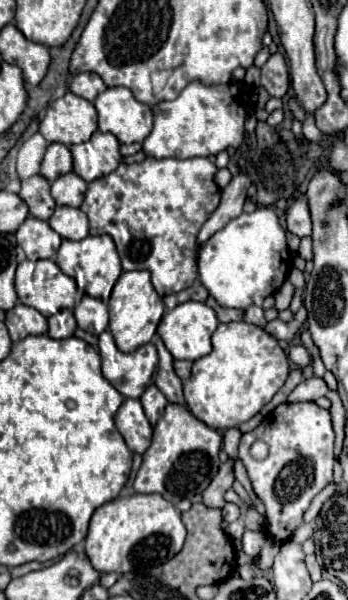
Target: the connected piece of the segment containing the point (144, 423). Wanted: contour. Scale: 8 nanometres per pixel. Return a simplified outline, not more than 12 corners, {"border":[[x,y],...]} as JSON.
{"border":[[127,398],[115,426],[133,452],[149,448],[153,428],[139,400]]}

